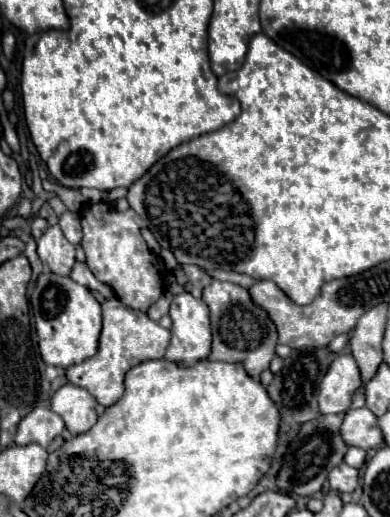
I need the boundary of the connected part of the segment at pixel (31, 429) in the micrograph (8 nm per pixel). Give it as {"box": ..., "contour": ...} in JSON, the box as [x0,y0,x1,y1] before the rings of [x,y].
{"box":[16,407,64,447],"contour":[[[34,407],[20,423],[16,433],[16,445],[40,443],[48,447],[54,437],[58,437],[64,429],[64,421],[50,407]]]}

